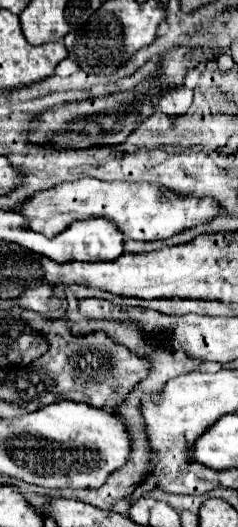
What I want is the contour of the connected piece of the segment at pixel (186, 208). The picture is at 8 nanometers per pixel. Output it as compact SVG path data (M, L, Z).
M84 178L78 182L58 184L54 186L54 190L36 194L34 198L30 198L30 202L24 202L18 210L26 216L34 232L46 236L54 236L66 230L70 222L104 216L116 222L116 226L128 238L146 242L146 240L170 238L182 230L212 222L222 212L222 206L214 198L200 198L196 194L184 196L154 182L102 182L92 178L92 190L90 190L90 180Z

